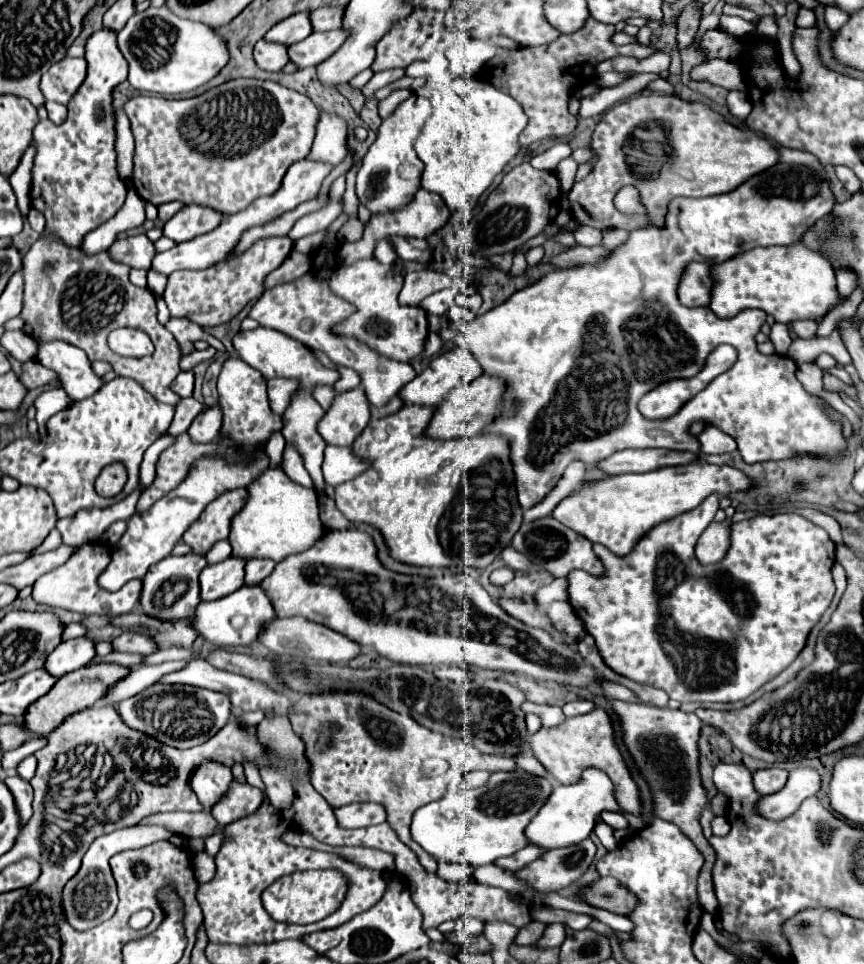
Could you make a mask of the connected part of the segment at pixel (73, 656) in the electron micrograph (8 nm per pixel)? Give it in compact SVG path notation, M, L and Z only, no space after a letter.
M86 636L66 640L52 654L48 654L46 670L52 676L62 678L64 674L68 674L76 668L86 666L94 656L96 656L96 640L86 638Z

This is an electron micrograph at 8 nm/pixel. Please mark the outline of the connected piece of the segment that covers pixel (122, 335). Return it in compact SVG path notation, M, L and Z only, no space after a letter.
M118 328L108 336L108 346L116 354L124 356L142 356L142 354L152 354L154 346L148 334L138 328Z

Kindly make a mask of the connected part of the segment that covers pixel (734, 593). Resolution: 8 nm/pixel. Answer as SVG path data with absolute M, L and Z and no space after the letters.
M712 494L696 510L692 510L688 514L680 514L680 516L676 516L676 518L672 518L668 522L662 522L660 526L652 528L636 544L636 548L628 556L616 556L610 550L606 550L604 546L592 544L594 554L606 566L604 578L596 578L596 576L584 574L582 570L574 570L574 572L568 574L568 598L570 598L570 604L572 604L574 612L580 616L580 620L584 622L586 632L594 638L598 654L602 656L606 666L610 666L612 670L616 670L618 674L622 674L622 676L626 676L626 678L630 678L634 682L662 688L662 690L668 692L670 698L674 698L678 702L738 702L738 700L744 700L746 696L750 696L752 692L756 692L768 680L778 676L800 654L800 650L806 644L808 632L814 628L814 624L820 620L820 616L826 612L826 608L830 606L832 596L834 596L834 580L832 580L830 570L832 570L832 566L836 562L834 560L836 544L830 540L830 536L822 528L814 526L812 522L808 522L800 514L756 516L756 518L741 522L733 522L731 525L730 550L726 552L726 556L718 564L710 564L710 566L700 564L696 560L694 546L696 546L700 534L706 530L706 526L713 521L716 510L718 510L718 496Z

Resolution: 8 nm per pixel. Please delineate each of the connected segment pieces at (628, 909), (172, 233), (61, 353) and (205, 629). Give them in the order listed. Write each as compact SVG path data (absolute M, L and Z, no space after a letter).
M598 878L588 888L582 888L578 896L594 908L620 916L630 916L636 908L636 896L626 886L620 886L620 882L614 878Z
M188 204L164 224L164 236L172 238L174 242L192 240L200 234L214 230L222 222L222 218L224 214L216 214L216 210L208 210L206 206Z
M38 342L36 360L58 374L62 388L72 400L88 398L104 384L102 378L94 374L86 354L66 342Z
M242 586L240 590L224 596L224 598L218 598L218 600L212 600L212 602L202 602L196 610L196 630L200 636L204 636L204 640L212 642L212 644L218 644L218 646L224 646L224 644L230 644L230 646L250 646L260 630L262 630L262 624L272 620L276 614L274 614L274 608L272 604L266 600L266 594L262 590L262 586Z

